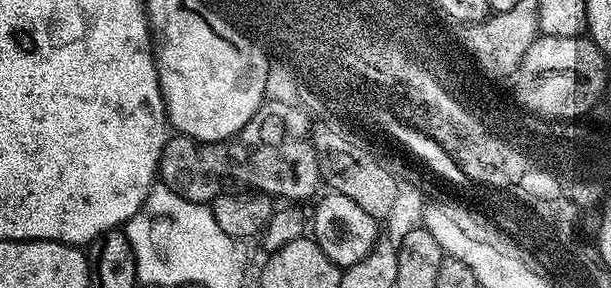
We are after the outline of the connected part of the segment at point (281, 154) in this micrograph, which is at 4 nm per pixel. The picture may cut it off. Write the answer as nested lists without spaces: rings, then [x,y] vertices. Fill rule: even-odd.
[[[268,99],[254,117],[242,125],[239,133],[228,139],[200,143],[188,135],[173,134],[166,149],[162,149],[159,182],[186,201],[205,205],[229,189],[239,188],[236,187],[239,183],[244,186],[241,188],[255,189],[269,197],[281,195],[284,201],[304,199],[308,190],[316,191],[320,185],[322,187],[322,168],[320,156],[314,153],[314,126],[303,111],[304,107],[296,103],[284,104]],[[299,159],[308,159],[308,167],[301,169],[301,176],[292,175]]]

